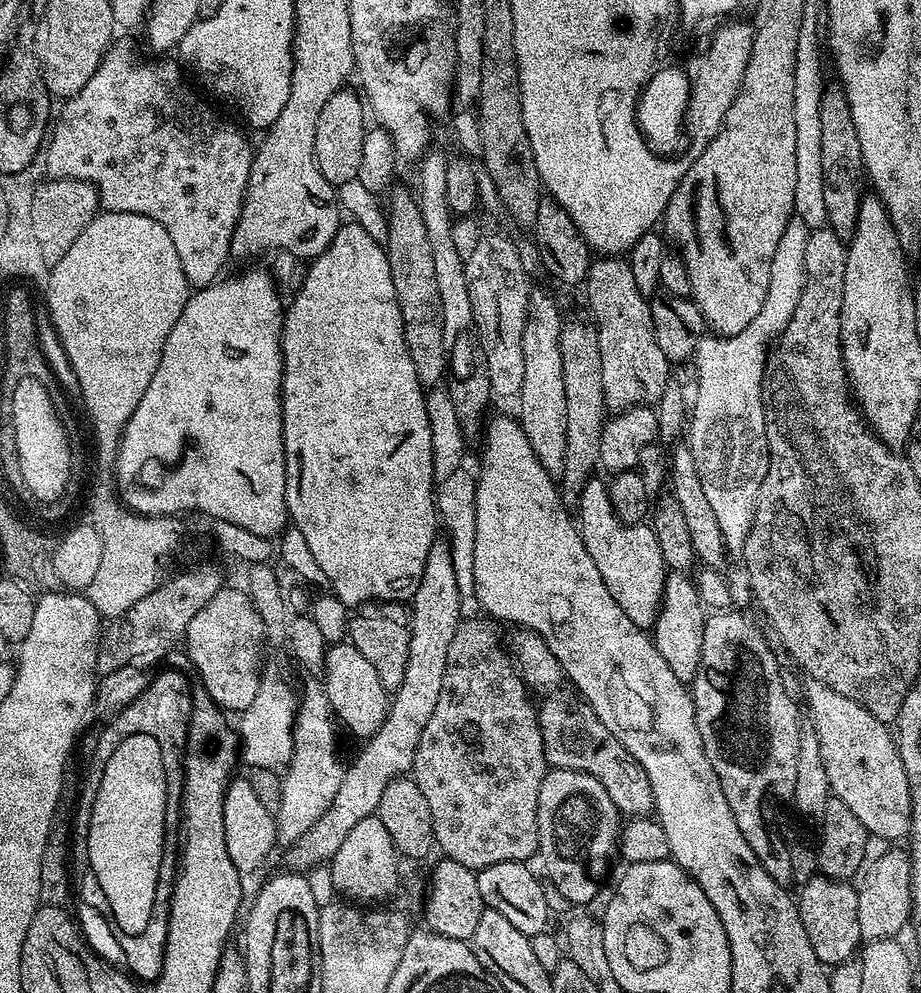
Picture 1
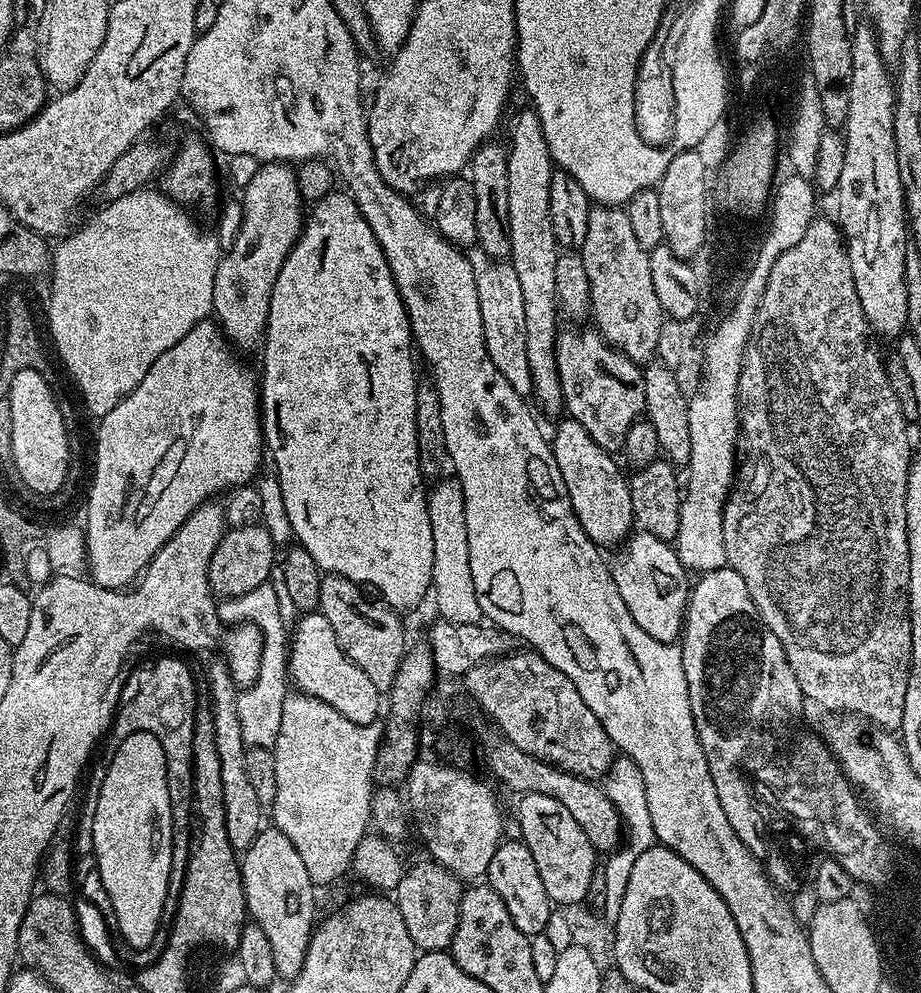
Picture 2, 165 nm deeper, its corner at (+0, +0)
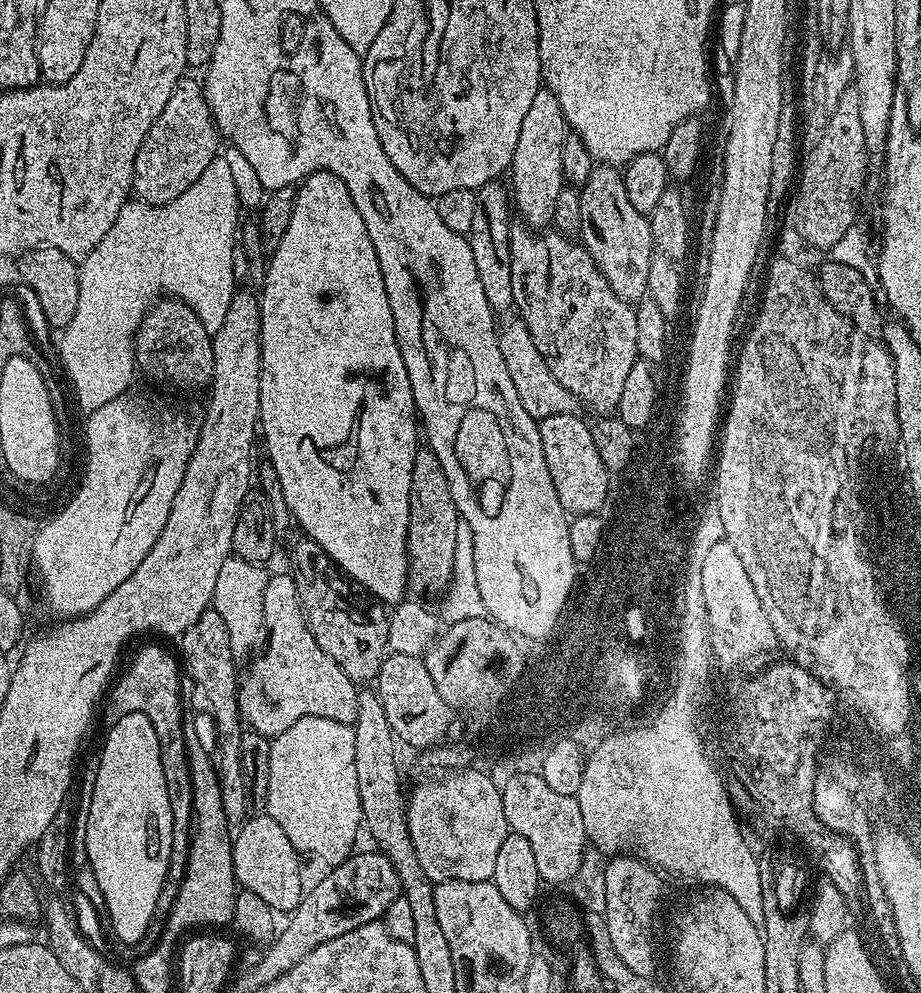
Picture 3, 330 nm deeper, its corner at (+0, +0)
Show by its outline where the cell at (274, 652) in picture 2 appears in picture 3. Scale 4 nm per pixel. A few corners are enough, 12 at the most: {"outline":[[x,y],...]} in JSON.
{"outline":[[222,562],[211,608],[238,658],[265,631],[267,567]]}

